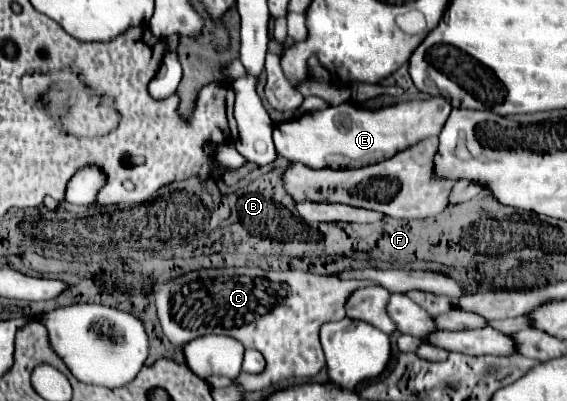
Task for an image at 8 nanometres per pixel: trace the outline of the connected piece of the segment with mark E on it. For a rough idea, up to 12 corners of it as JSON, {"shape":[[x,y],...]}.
{"shape":[[440,98],[344,102],[274,126],[308,168],[360,168],[438,136]]}

